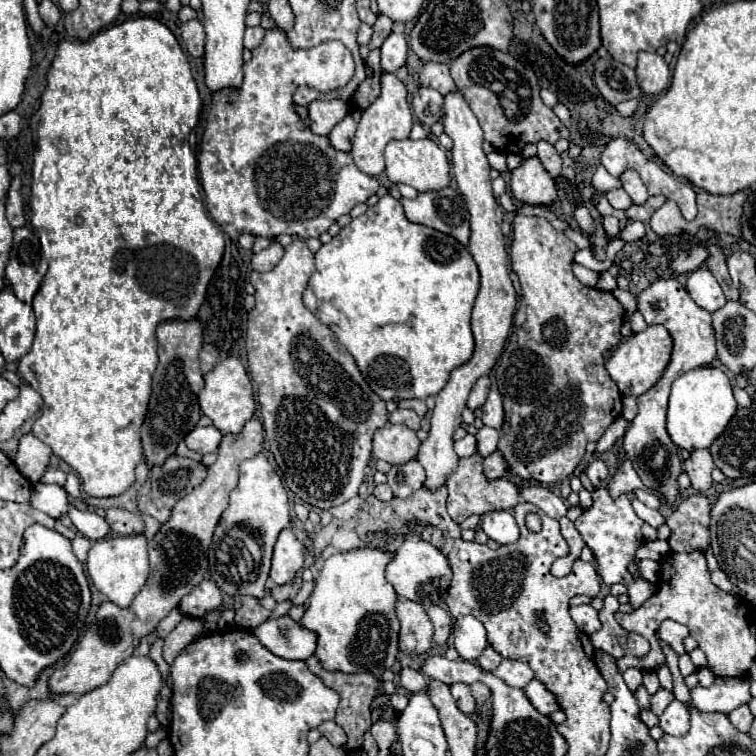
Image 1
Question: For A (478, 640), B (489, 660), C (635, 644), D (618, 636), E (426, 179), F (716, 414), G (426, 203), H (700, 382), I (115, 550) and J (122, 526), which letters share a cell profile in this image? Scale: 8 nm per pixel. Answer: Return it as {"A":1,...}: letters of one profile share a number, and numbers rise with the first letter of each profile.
{"A":1,"B":2,"C":3,"D":3,"E":4,"F":5,"G":6,"H":5,"I":7,"J":8}

